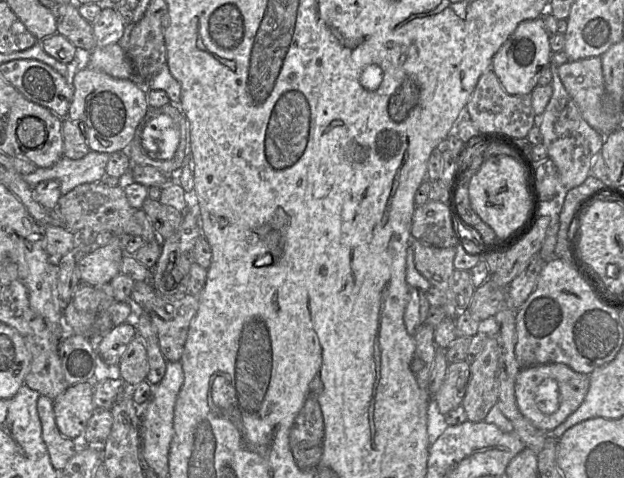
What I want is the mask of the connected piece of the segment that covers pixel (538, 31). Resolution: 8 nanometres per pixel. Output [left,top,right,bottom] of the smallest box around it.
[491,17,552,95]

